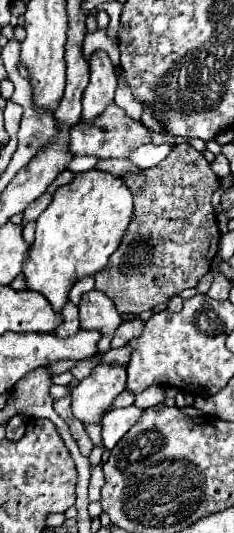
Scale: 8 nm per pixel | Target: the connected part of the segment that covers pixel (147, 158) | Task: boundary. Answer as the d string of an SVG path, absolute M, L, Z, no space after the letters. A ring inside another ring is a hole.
M148 143L144 147L138 147L128 159L134 161L136 165L140 165L142 169L148 169L148 167L156 167L162 159L166 159L170 155L170 151L176 147L176 143L162 143L162 145L154 145L154 143Z

